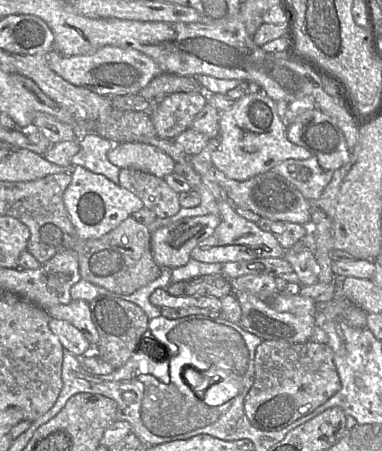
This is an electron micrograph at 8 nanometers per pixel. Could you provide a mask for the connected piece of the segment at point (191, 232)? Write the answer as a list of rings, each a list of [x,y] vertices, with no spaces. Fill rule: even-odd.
[[[207,214],[178,220],[151,233],[151,251],[160,268],[177,268],[191,259],[191,251],[208,238],[220,223],[220,217]]]

